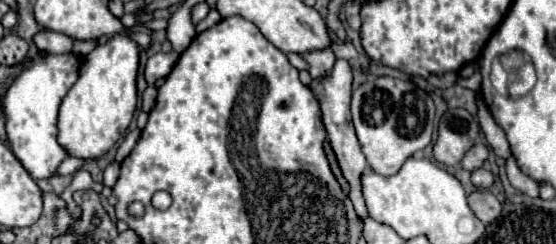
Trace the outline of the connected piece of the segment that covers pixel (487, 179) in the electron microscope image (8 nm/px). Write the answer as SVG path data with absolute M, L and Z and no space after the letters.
M485 168L475 170L475 172L471 174L471 180L473 180L473 184L475 184L477 190L489 190L489 188L493 186L493 182L495 182L493 174L491 174L489 170L485 170Z

